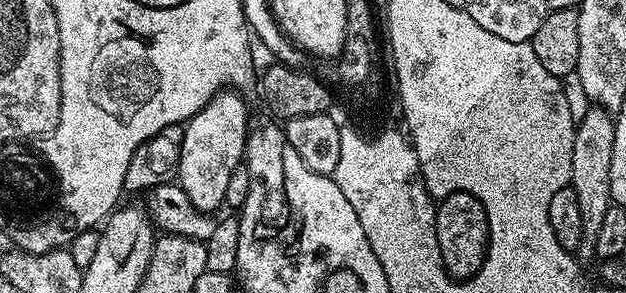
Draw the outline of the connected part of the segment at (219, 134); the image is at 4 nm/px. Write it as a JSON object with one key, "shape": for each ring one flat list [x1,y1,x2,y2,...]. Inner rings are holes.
{"shape":[[231,88,214,94,211,102,188,118,183,126,177,185,199,210,215,212,218,206,224,205,229,179,244,161,249,125,243,97,242,93]]}

